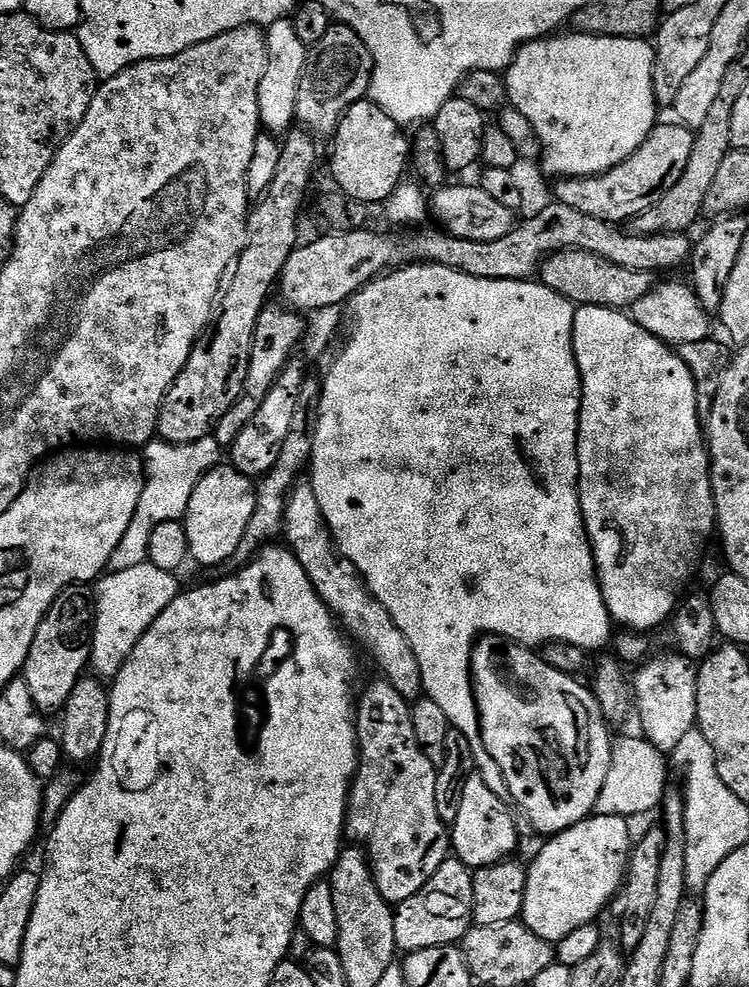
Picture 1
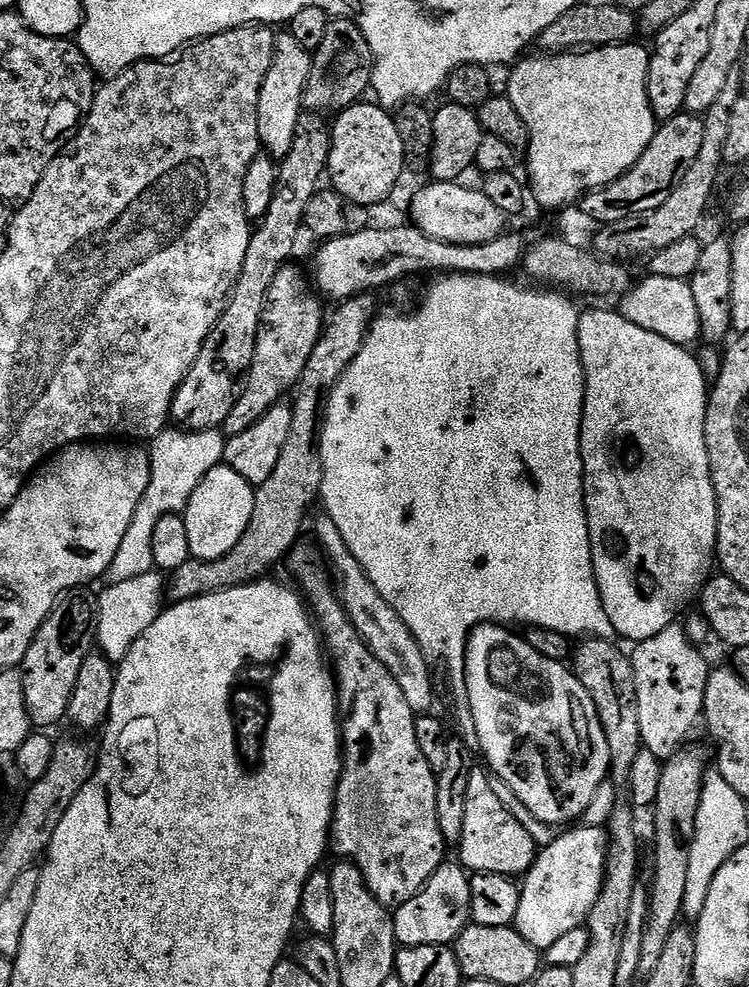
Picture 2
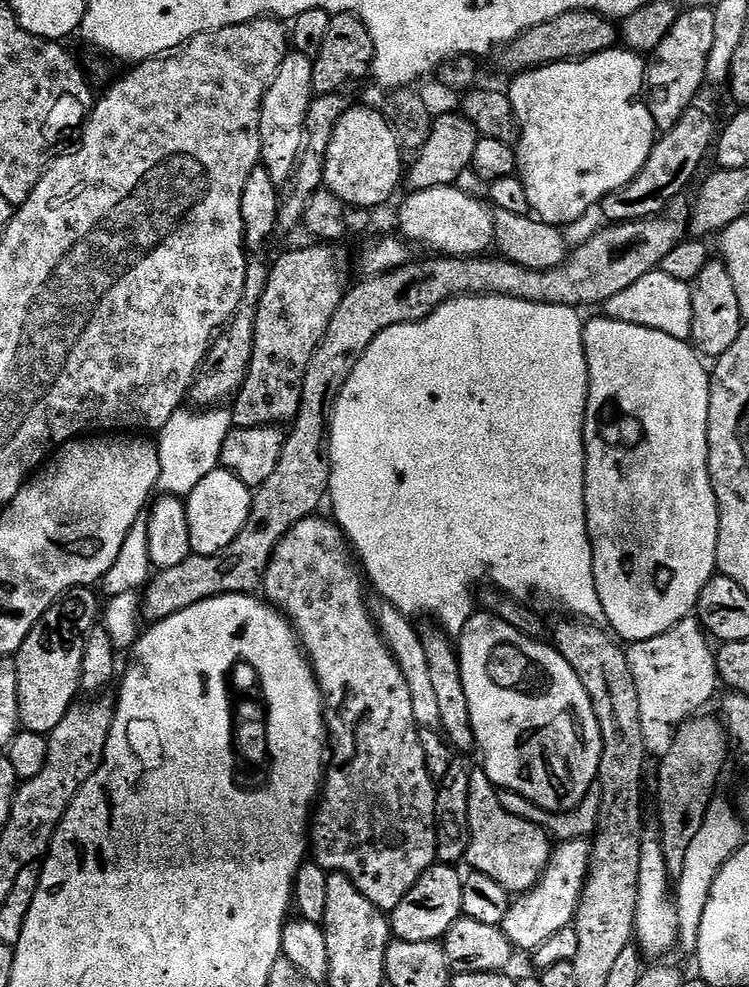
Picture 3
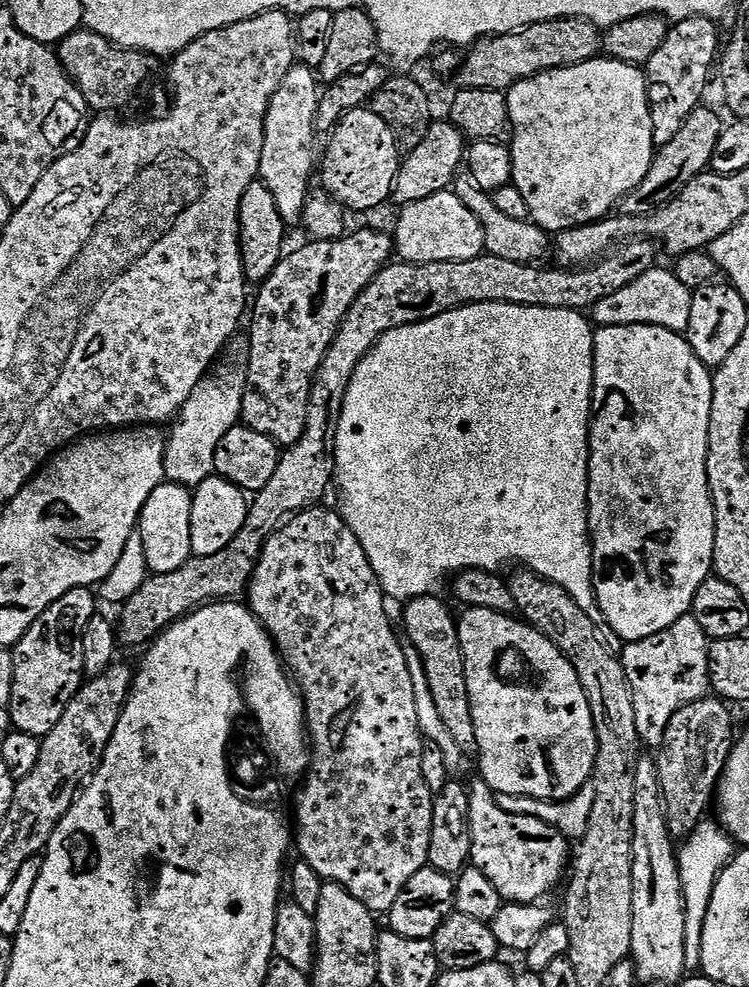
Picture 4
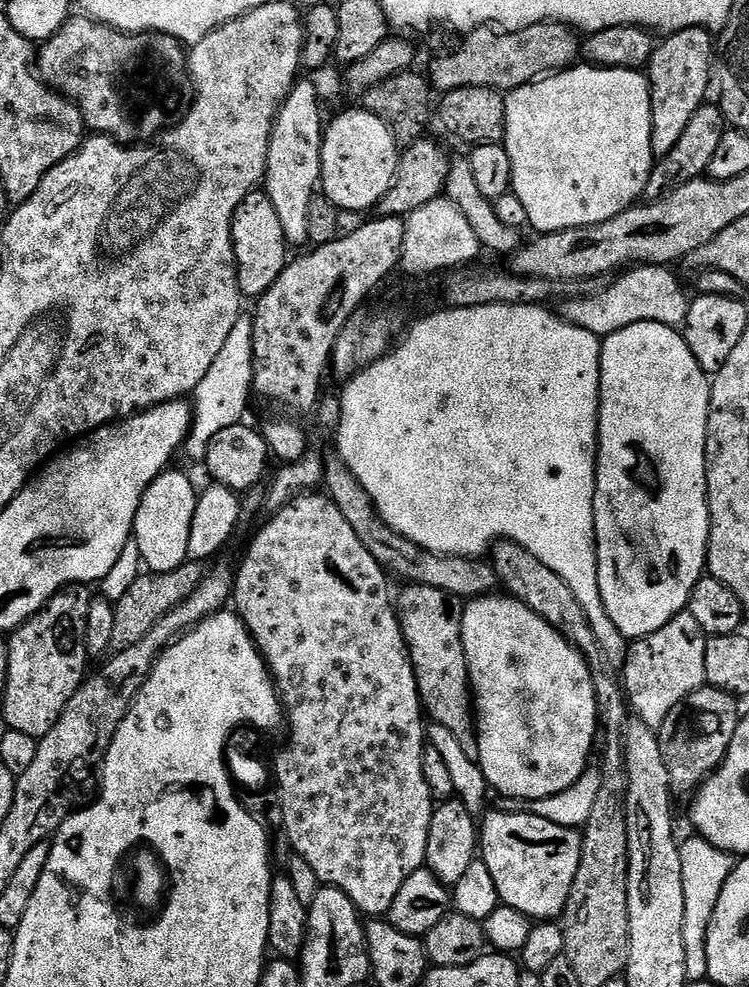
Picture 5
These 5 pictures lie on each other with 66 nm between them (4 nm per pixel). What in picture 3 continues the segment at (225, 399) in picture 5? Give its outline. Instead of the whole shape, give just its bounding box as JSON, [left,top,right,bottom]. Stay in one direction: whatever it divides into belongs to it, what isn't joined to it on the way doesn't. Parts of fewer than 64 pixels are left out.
[155,407,233,497]

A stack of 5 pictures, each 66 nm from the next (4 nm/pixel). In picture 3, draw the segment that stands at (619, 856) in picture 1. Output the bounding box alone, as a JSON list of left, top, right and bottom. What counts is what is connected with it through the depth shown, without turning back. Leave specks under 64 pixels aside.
[502,839,592,954]

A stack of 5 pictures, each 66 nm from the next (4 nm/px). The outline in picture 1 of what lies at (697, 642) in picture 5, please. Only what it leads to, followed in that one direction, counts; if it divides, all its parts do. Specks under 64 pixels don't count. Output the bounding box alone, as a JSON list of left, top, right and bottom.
[632,652,697,754]

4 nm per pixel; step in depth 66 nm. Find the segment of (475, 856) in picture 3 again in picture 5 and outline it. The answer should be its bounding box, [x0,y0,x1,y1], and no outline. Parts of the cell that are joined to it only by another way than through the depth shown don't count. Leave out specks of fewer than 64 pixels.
[478,810,582,922]

